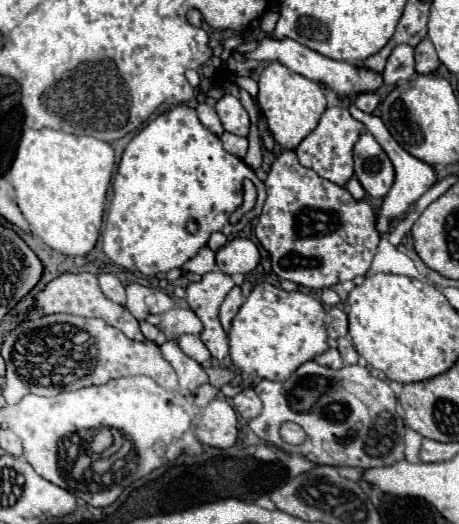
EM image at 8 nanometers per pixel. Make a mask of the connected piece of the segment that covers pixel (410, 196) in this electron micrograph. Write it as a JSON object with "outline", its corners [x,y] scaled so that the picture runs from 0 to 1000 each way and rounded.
{"outline":[[[763,197],[758,212],[763,212],[763,219],[767,219],[776,231],[793,235],[793,242],[797,242],[797,246],[815,258],[815,265],[832,277],[832,284],[837,284],[841,296],[850,300],[850,307],[854,307],[854,315],[858,315],[858,326],[863,326],[858,353],[854,353],[850,368],[837,376],[832,399],[828,399],[828,406],[824,406],[824,429],[819,429],[819,433],[824,433],[828,445],[837,445],[837,441],[845,441],[850,422],[867,418],[880,403],[889,403],[889,391],[902,387],[902,384],[911,384],[911,380],[915,380],[915,376],[919,376],[919,372],[950,349],[950,330],[946,330],[946,323],[941,323],[937,315],[919,311],[915,303],[906,303],[906,300],[898,300],[893,292],[885,292],[885,288],[854,265],[854,258],[845,254],[845,246],[837,242],[837,235],[832,235],[828,223],[819,223],[819,219],[810,219],[810,216],[793,216],[793,212],[784,212],[771,197]]]}

